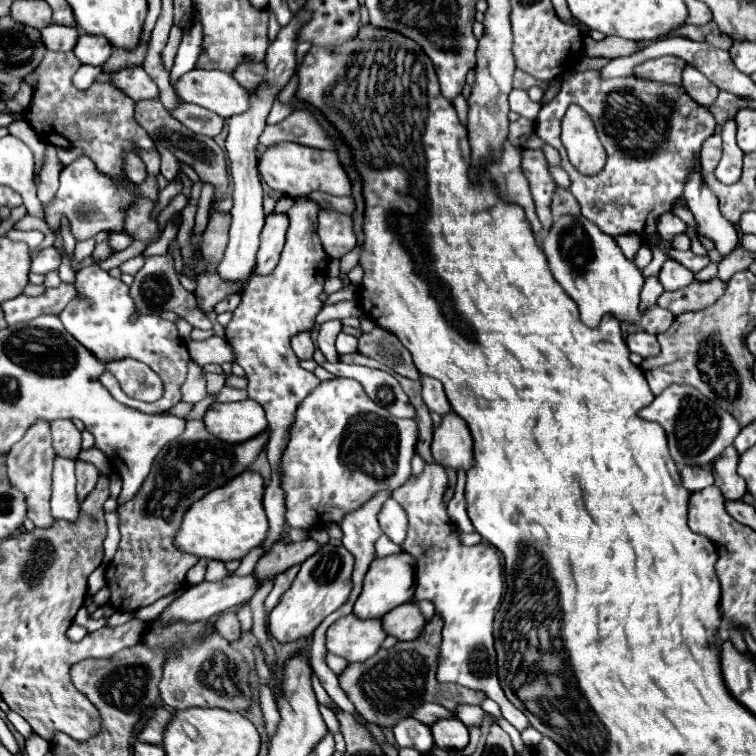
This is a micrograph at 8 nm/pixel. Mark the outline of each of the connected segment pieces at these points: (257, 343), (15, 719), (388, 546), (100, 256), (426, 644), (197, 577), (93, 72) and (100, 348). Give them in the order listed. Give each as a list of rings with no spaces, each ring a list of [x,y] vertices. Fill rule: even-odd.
[[[296,198],[294,206],[288,210],[288,232],[286,244],[280,256],[280,264],[270,276],[252,276],[242,300],[232,312],[232,320],[224,328],[226,340],[234,350],[234,362],[240,364],[248,376],[248,398],[262,404],[270,422],[270,434],[266,444],[268,462],[272,466],[270,484],[264,494],[264,508],[270,520],[270,530],[262,542],[262,550],[270,548],[282,538],[286,524],[286,500],[282,492],[282,452],[286,448],[286,430],[294,424],[294,412],[298,404],[320,384],[320,380],[300,368],[300,360],[290,348],[290,336],[312,330],[314,318],[322,308],[318,294],[322,292],[328,268],[328,256],[316,236],[316,216],[318,204],[308,198]]]
[[[10,710],[6,716],[8,716],[8,720],[12,722],[12,726],[14,726],[14,728],[16,728],[16,730],[26,738],[26,740],[34,734],[34,732],[32,732],[32,728],[30,728],[30,724],[28,724],[20,714],[16,714],[16,712],[12,712],[12,710]]]
[[[380,536],[376,540],[376,556],[382,558],[382,556],[390,556],[390,554],[398,554],[402,548],[392,544],[392,540],[388,536]]]
[[[106,238],[104,242],[98,242],[98,244],[96,244],[96,248],[94,248],[94,252],[92,252],[92,258],[94,258],[94,260],[106,260],[112,252],[114,252],[114,250],[112,250],[108,238]]]
[[[434,616],[426,624],[420,638],[412,642],[398,642],[390,650],[380,648],[370,660],[346,666],[346,670],[338,676],[340,686],[348,694],[350,702],[356,706],[362,718],[366,718],[370,724],[376,724],[380,728],[392,728],[396,722],[406,718],[414,708],[422,706],[422,696],[424,696],[424,702],[442,704],[444,708],[450,708],[452,712],[456,710],[460,702],[480,704],[486,698],[482,692],[474,692],[458,684],[442,684],[436,680],[440,630],[442,630],[442,620]]]
[[[200,558],[198,563],[187,572],[187,582],[192,585],[196,585],[203,582],[205,580],[206,568],[207,560],[205,558]]]
[[[80,66],[78,68],[78,72],[74,74],[74,86],[76,88],[80,88],[80,90],[86,90],[94,80],[96,80],[96,76],[98,76],[98,72],[100,72],[102,68],[98,68],[98,66]]]
[[[98,264],[88,266],[76,274],[76,298],[58,314],[68,334],[72,334],[84,348],[88,348],[102,364],[110,364],[112,360],[122,358],[134,358],[144,364],[148,364],[164,382],[164,396],[152,404],[138,402],[134,398],[128,398],[122,390],[118,380],[110,374],[102,374],[102,384],[108,388],[108,392],[124,406],[136,408],[146,414],[162,412],[162,406],[174,406],[180,402],[180,386],[186,380],[188,374],[188,362],[190,354],[186,348],[186,342],[180,340],[176,324],[162,320],[158,314],[150,316],[138,316],[136,322],[130,320],[134,314],[134,302],[128,294],[128,286],[120,278],[112,278],[108,272],[104,272]]]

